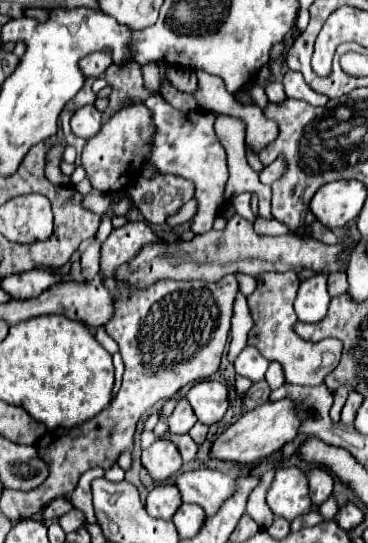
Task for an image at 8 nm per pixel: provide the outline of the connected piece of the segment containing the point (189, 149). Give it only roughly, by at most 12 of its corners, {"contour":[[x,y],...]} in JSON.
{"contour":[[148,96],[156,134],[144,166],[194,182],[190,230],[226,206],[216,112]]}

